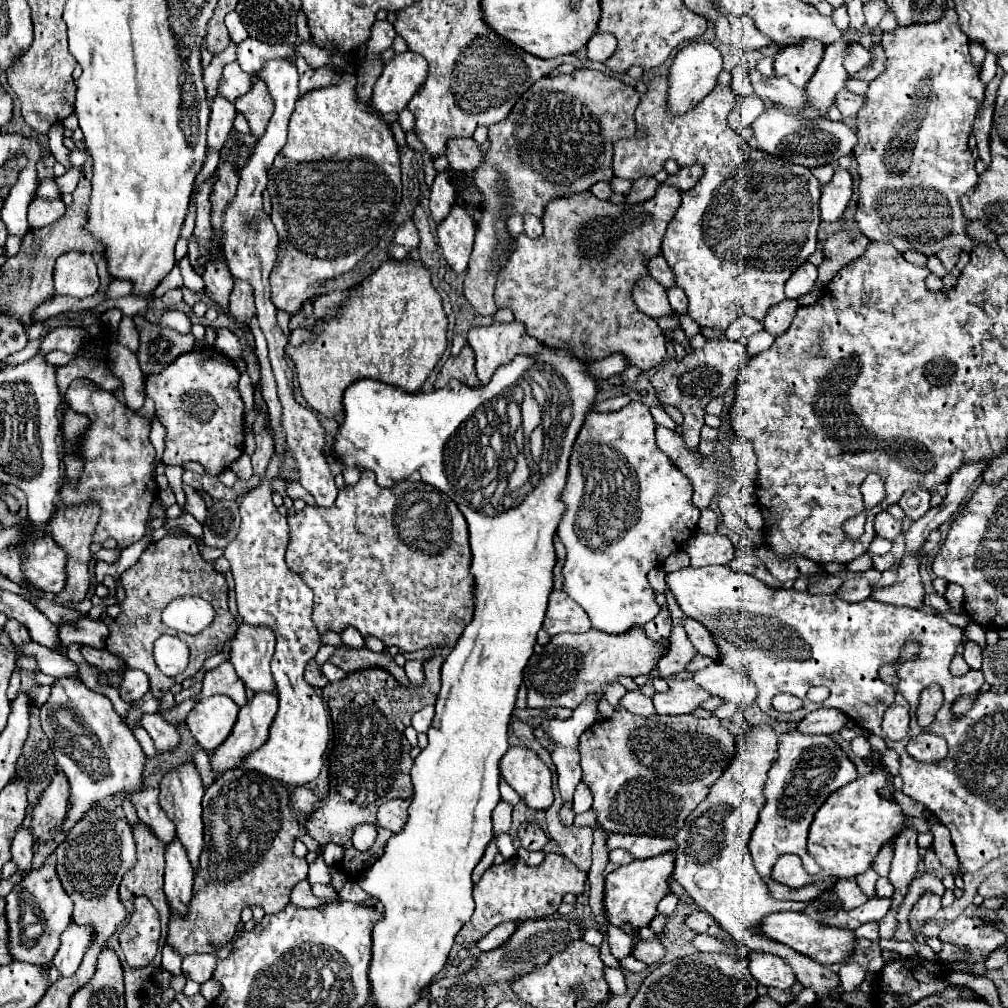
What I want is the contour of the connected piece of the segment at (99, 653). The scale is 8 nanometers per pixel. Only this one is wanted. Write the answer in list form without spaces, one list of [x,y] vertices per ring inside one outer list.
[[[82,647],[82,655],[84,659],[98,667],[100,671],[104,673],[110,673],[110,671],[116,671],[116,673],[122,673],[126,671],[126,663],[122,659],[118,659],[116,655],[112,655],[108,649],[94,649],[94,647]]]

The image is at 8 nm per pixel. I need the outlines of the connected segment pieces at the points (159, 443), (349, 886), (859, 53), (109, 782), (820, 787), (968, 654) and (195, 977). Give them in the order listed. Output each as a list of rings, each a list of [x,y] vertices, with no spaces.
[[[154,417],[152,419],[152,431],[150,431],[150,443],[156,449],[156,467],[161,462],[164,452],[164,437],[166,437],[166,427]]]
[[[346,883],[344,889],[338,891],[338,895],[340,895],[340,899],[344,899],[344,901],[354,901],[354,903],[362,903],[364,899],[370,897],[370,895],[366,895],[366,891],[360,889],[358,883]]]
[[[848,41],[846,45],[848,45],[848,53],[844,57],[844,67],[850,75],[854,75],[856,71],[860,71],[870,63],[870,51],[866,51],[858,41]]]
[[[78,673],[64,675],[52,683],[52,693],[44,705],[40,705],[40,723],[42,731],[50,741],[50,749],[56,755],[58,767],[66,773],[70,791],[72,791],[72,807],[56,837],[44,845],[38,845],[32,860],[32,870],[40,869],[60,841],[66,837],[66,831],[96,803],[106,799],[128,799],[138,819],[152,829],[152,833],[162,843],[172,843],[176,839],[176,827],[166,817],[162,807],[158,805],[158,791],[144,787],[142,773],[146,755],[126,727],[124,719],[114,711],[108,697],[88,689]]]
[[[800,731],[782,733],[778,737],[778,755],[780,757],[770,769],[766,781],[766,805],[760,811],[760,819],[750,841],[754,867],[764,881],[770,879],[772,867],[780,855],[808,855],[806,839],[814,813],[822,807],[830,793],[858,777],[854,763],[830,735],[802,735]]]
[[[969,641],[964,645],[963,657],[971,669],[979,670],[981,668],[982,651],[982,648],[972,641]]]
[[[196,953],[196,955],[186,955],[182,959],[184,977],[196,983],[208,981],[212,977],[214,967],[216,967],[216,955],[212,953]]]

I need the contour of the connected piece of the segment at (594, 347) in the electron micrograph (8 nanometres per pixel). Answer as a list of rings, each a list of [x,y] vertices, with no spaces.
[[[666,183],[658,187],[652,199],[638,205],[614,205],[610,201],[600,201],[594,199],[590,191],[554,199],[548,203],[542,219],[544,233],[538,239],[530,239],[524,233],[516,237],[516,249],[498,273],[494,293],[496,305],[512,309],[516,319],[524,323],[528,335],[536,337],[542,345],[550,349],[568,349],[570,355],[584,363],[620,353],[626,357],[628,367],[638,367],[642,371],[654,369],[666,355],[666,339],[656,321],[638,311],[630,291],[640,277],[648,275],[646,259],[660,253],[660,241],[680,207],[680,201],[682,193],[678,187]]]

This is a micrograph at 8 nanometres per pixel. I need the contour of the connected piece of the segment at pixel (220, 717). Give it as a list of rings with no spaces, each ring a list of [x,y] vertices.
[[[212,695],[194,705],[186,725],[206,753],[216,751],[230,735],[238,717],[238,705],[226,695]]]

